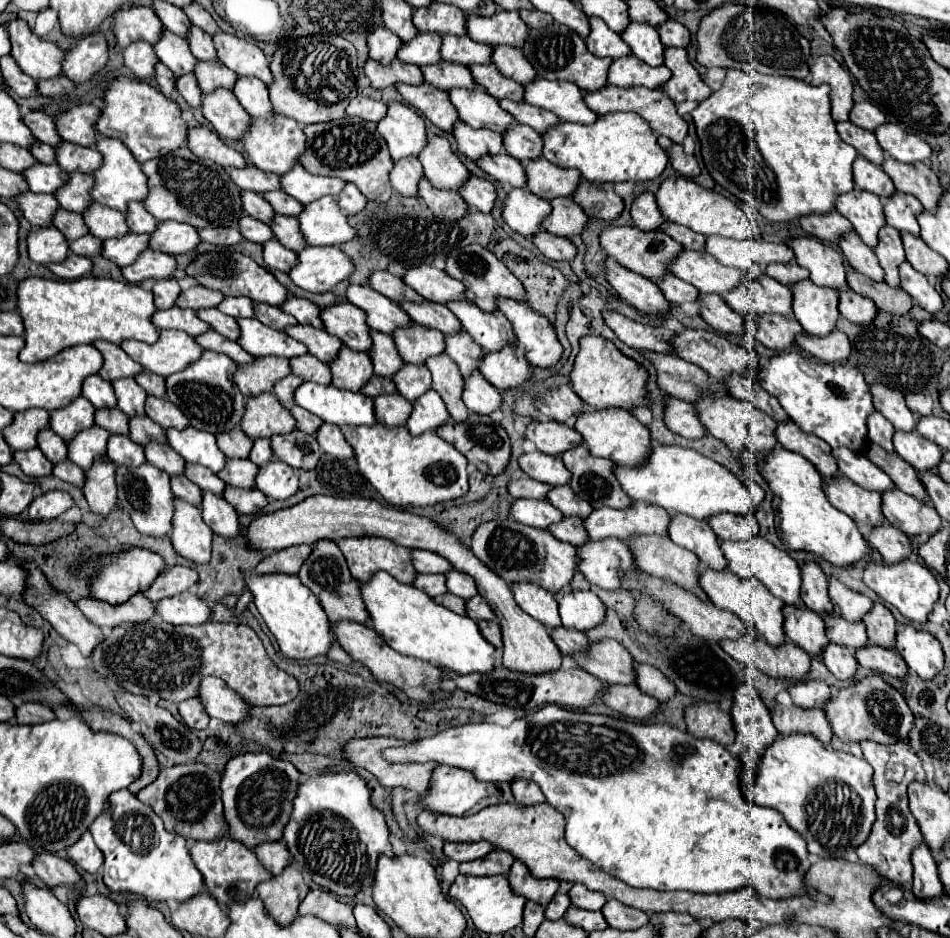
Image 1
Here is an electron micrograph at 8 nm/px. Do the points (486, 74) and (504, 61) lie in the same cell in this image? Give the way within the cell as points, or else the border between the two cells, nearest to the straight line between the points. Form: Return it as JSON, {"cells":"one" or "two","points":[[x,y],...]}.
{"cells":"two","points":[[491,62],[495,64],[495,67],[505,77],[514,79],[517,83],[523,85]]}

